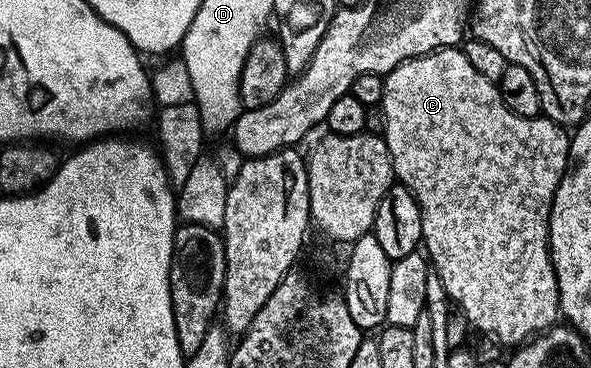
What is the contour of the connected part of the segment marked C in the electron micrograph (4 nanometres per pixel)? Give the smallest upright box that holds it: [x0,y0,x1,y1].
[382,47,571,347]

